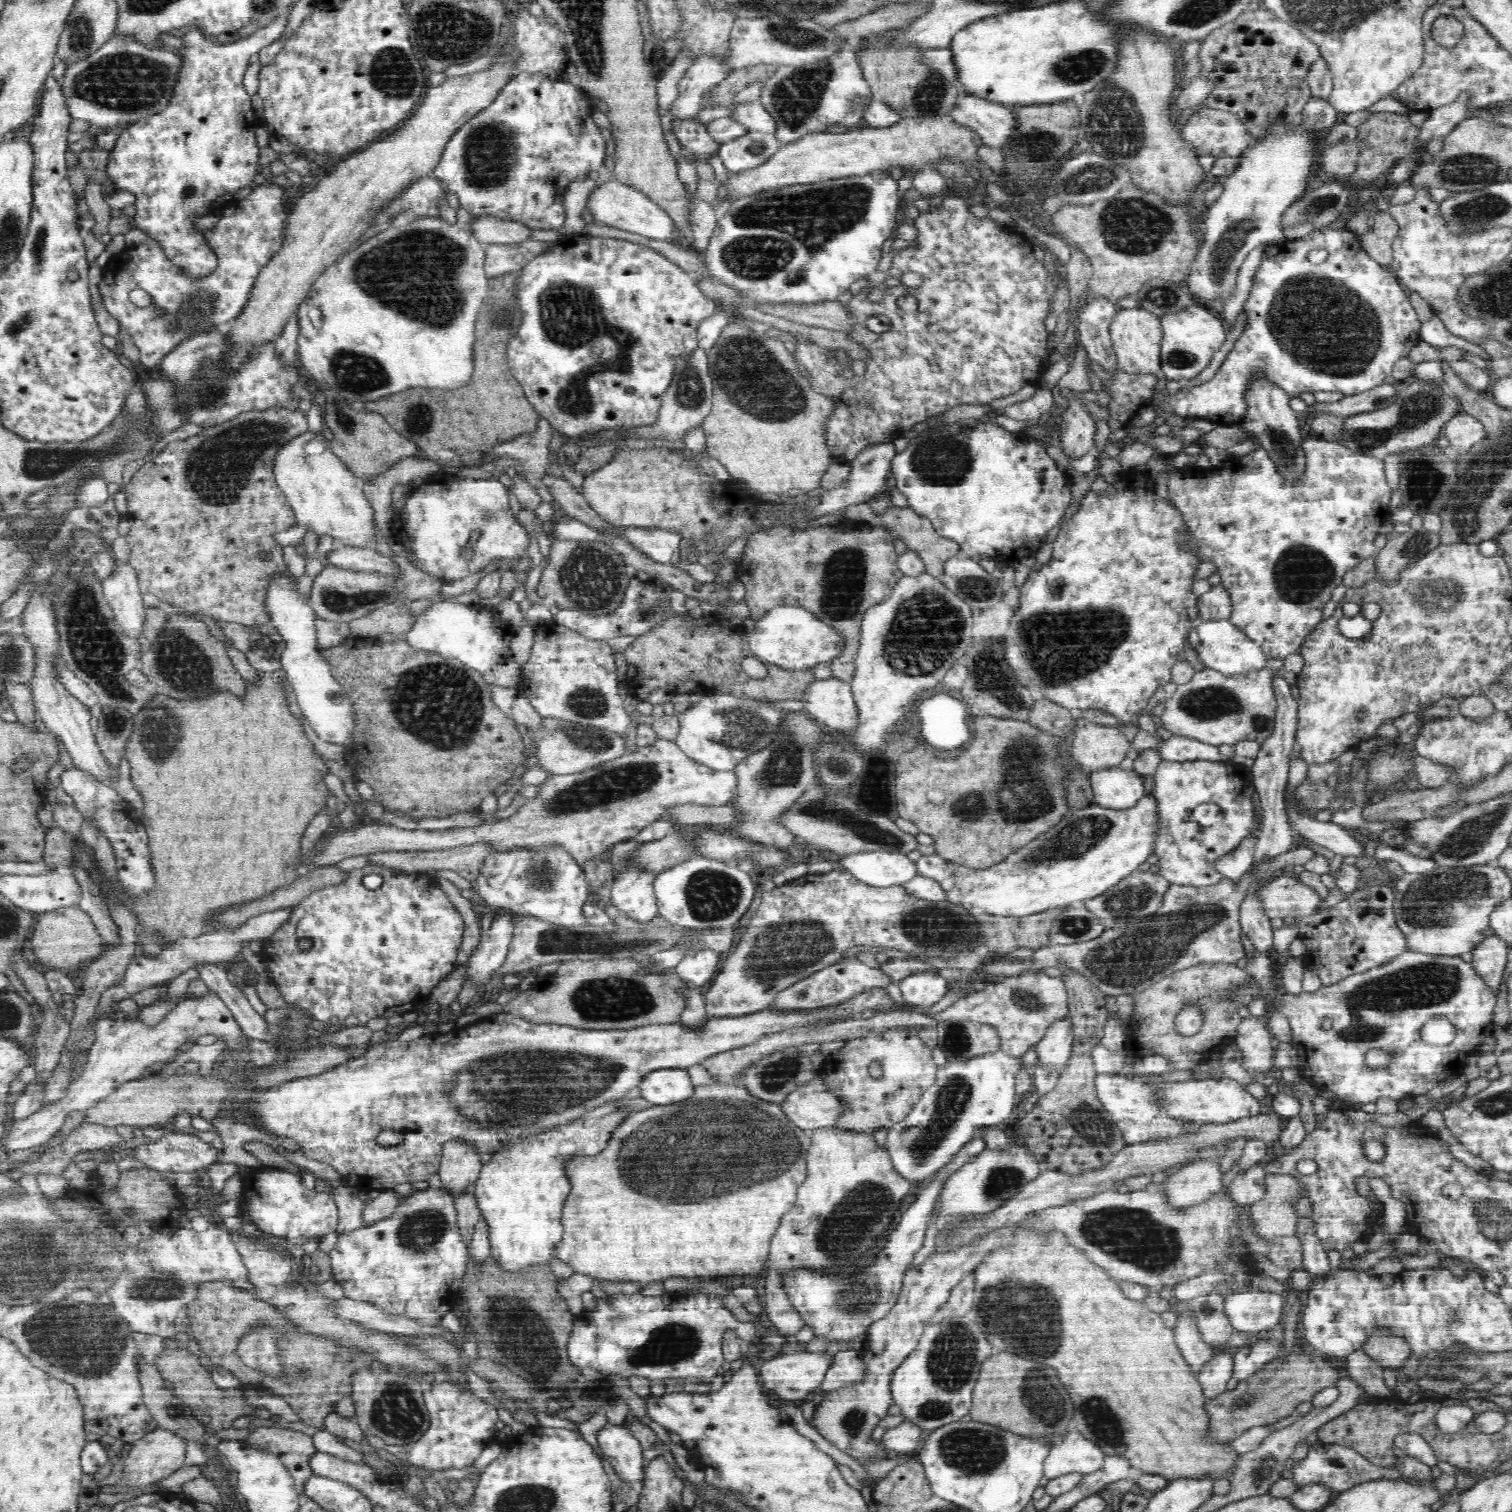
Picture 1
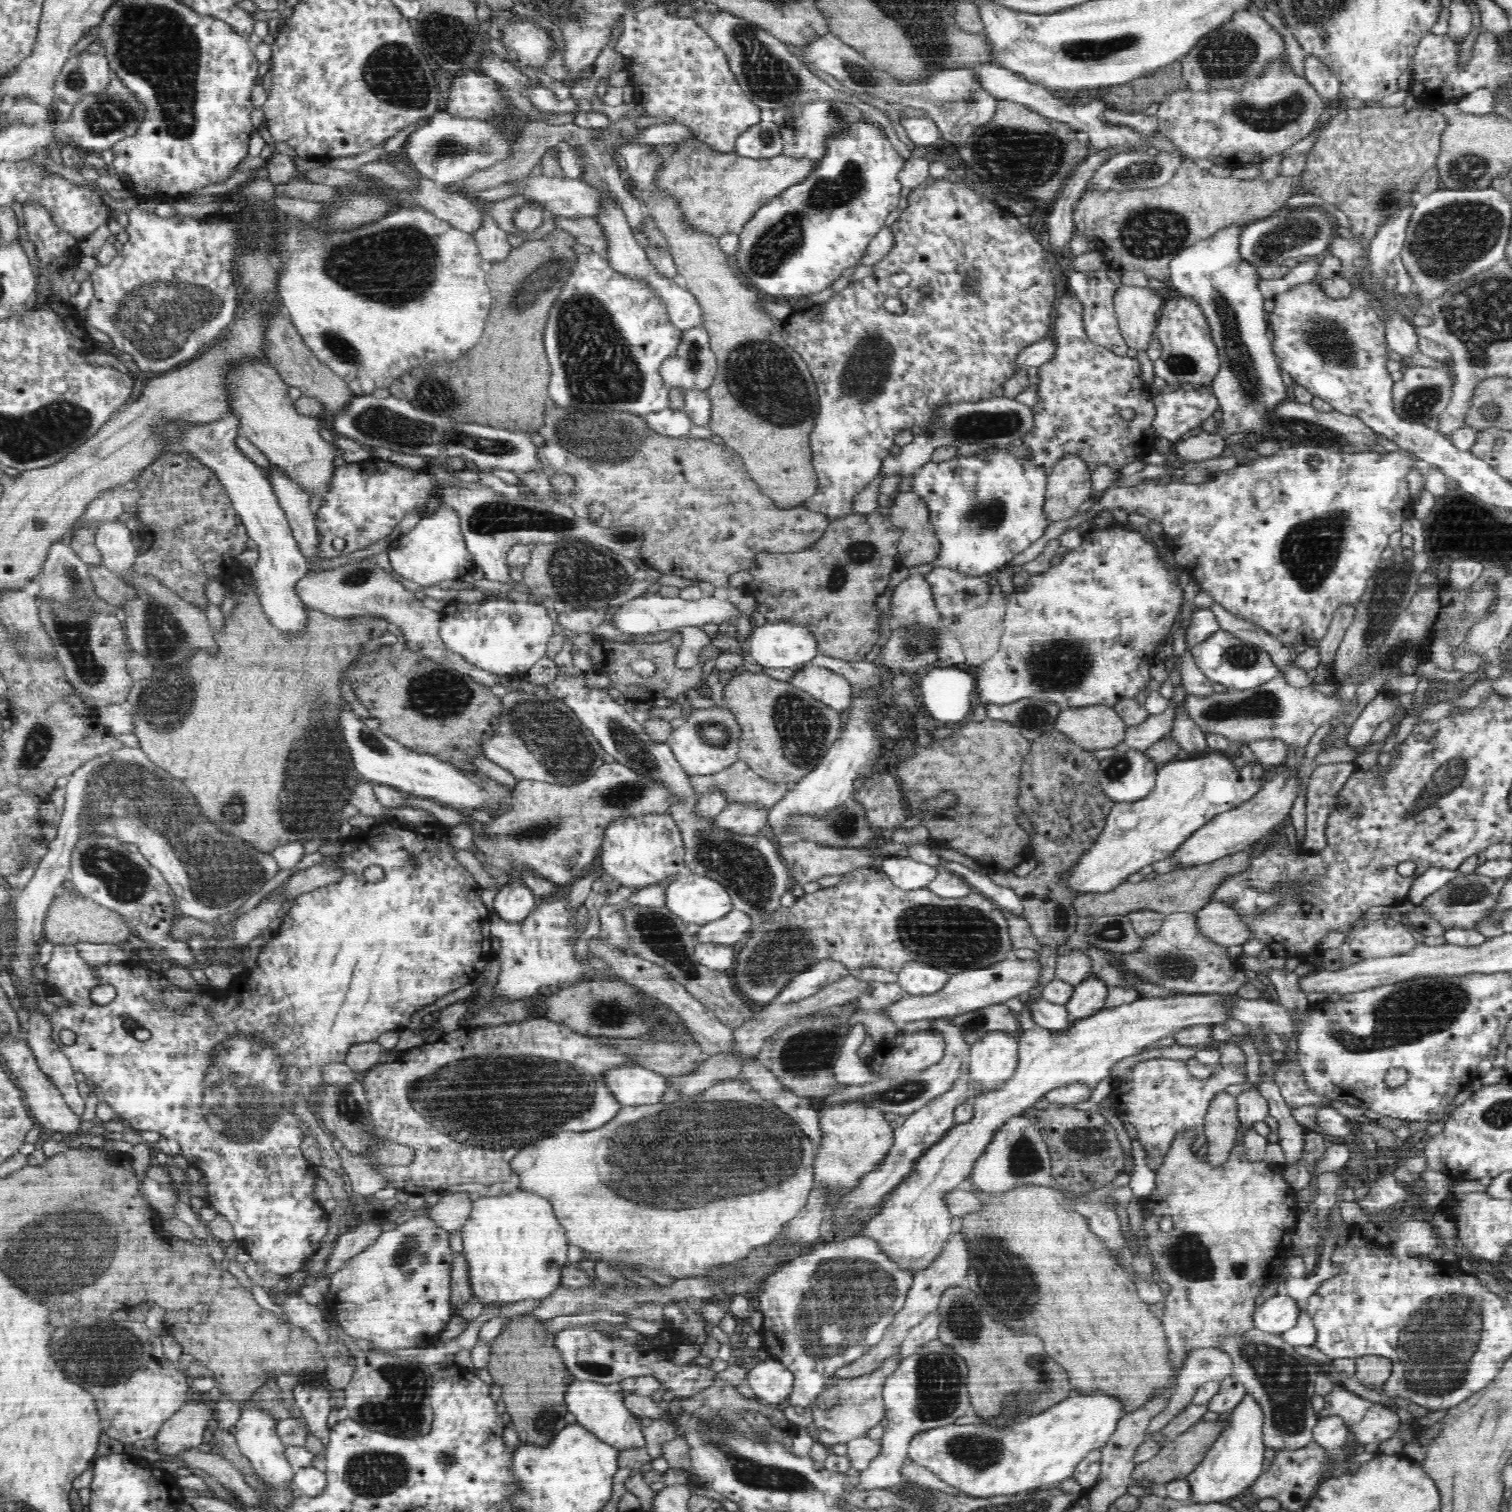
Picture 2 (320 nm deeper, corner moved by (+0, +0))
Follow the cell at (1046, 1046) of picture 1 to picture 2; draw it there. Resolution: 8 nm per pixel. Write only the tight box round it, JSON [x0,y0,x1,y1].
[1066,977,1108,1019]

